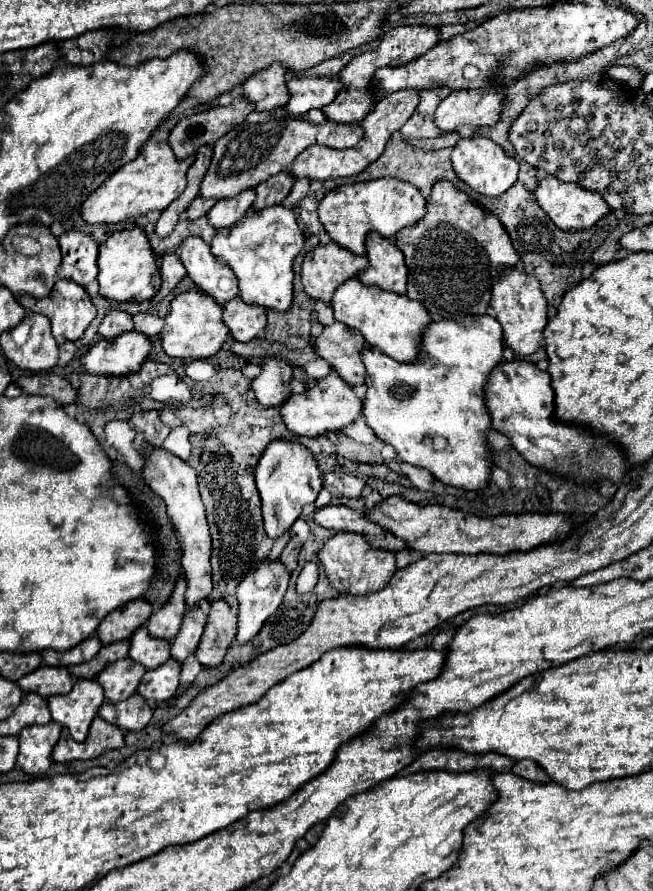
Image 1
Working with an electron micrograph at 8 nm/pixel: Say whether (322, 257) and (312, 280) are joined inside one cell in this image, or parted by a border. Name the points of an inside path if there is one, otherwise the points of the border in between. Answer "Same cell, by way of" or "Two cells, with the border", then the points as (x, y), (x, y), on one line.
Same cell, by way of (314, 268)

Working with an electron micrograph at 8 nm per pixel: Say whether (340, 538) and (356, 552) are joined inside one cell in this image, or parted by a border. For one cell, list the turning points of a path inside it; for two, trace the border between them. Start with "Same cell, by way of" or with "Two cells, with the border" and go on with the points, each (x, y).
Same cell, by way of (357, 541)

